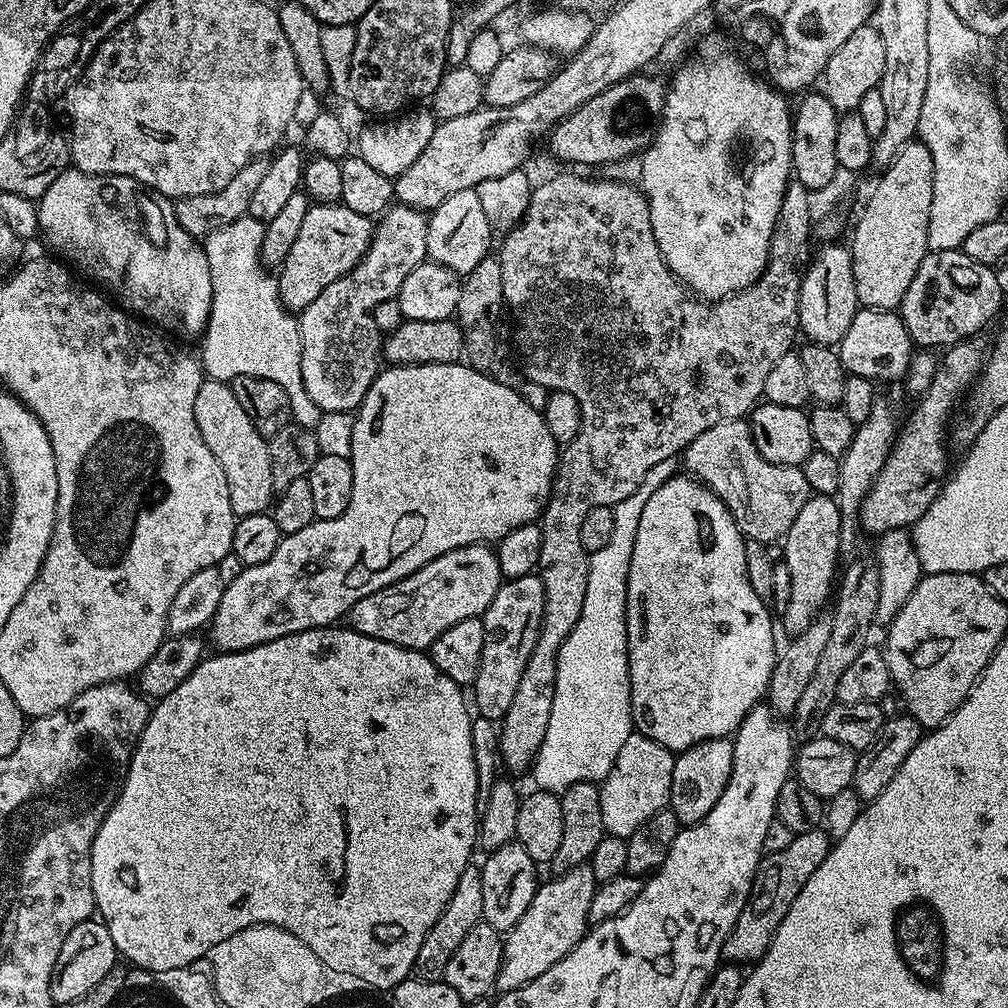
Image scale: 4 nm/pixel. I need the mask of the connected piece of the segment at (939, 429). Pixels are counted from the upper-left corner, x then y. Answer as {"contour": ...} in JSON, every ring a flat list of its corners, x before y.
{"contour":[[980,338,964,340,961,344,951,345,943,353,942,363,937,367,930,386,919,397,920,405,909,414,905,424,903,421,878,478,860,503,860,527,865,533,879,534,899,528,911,529,918,518,922,518,922,514,930,510,950,472,948,448,944,445,944,427,947,426,956,403,967,390,969,393,984,366,986,344,984,348,982,341]]}

